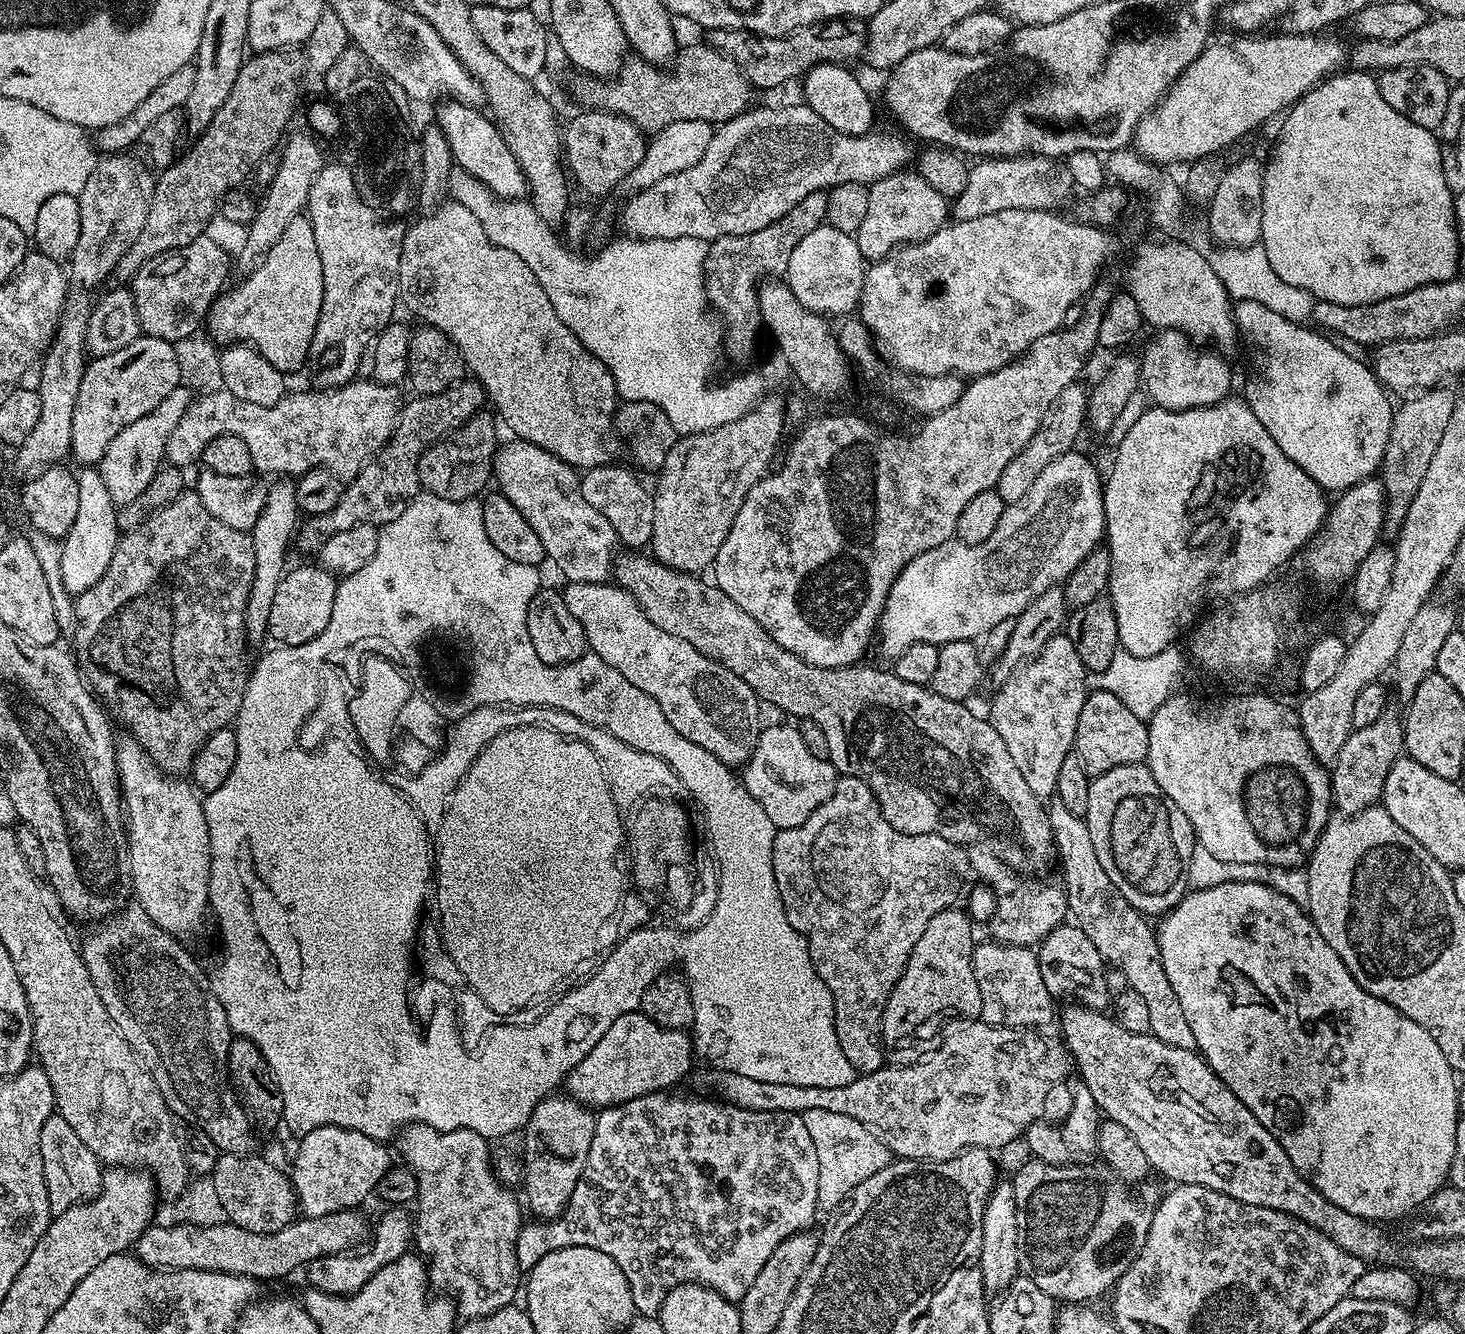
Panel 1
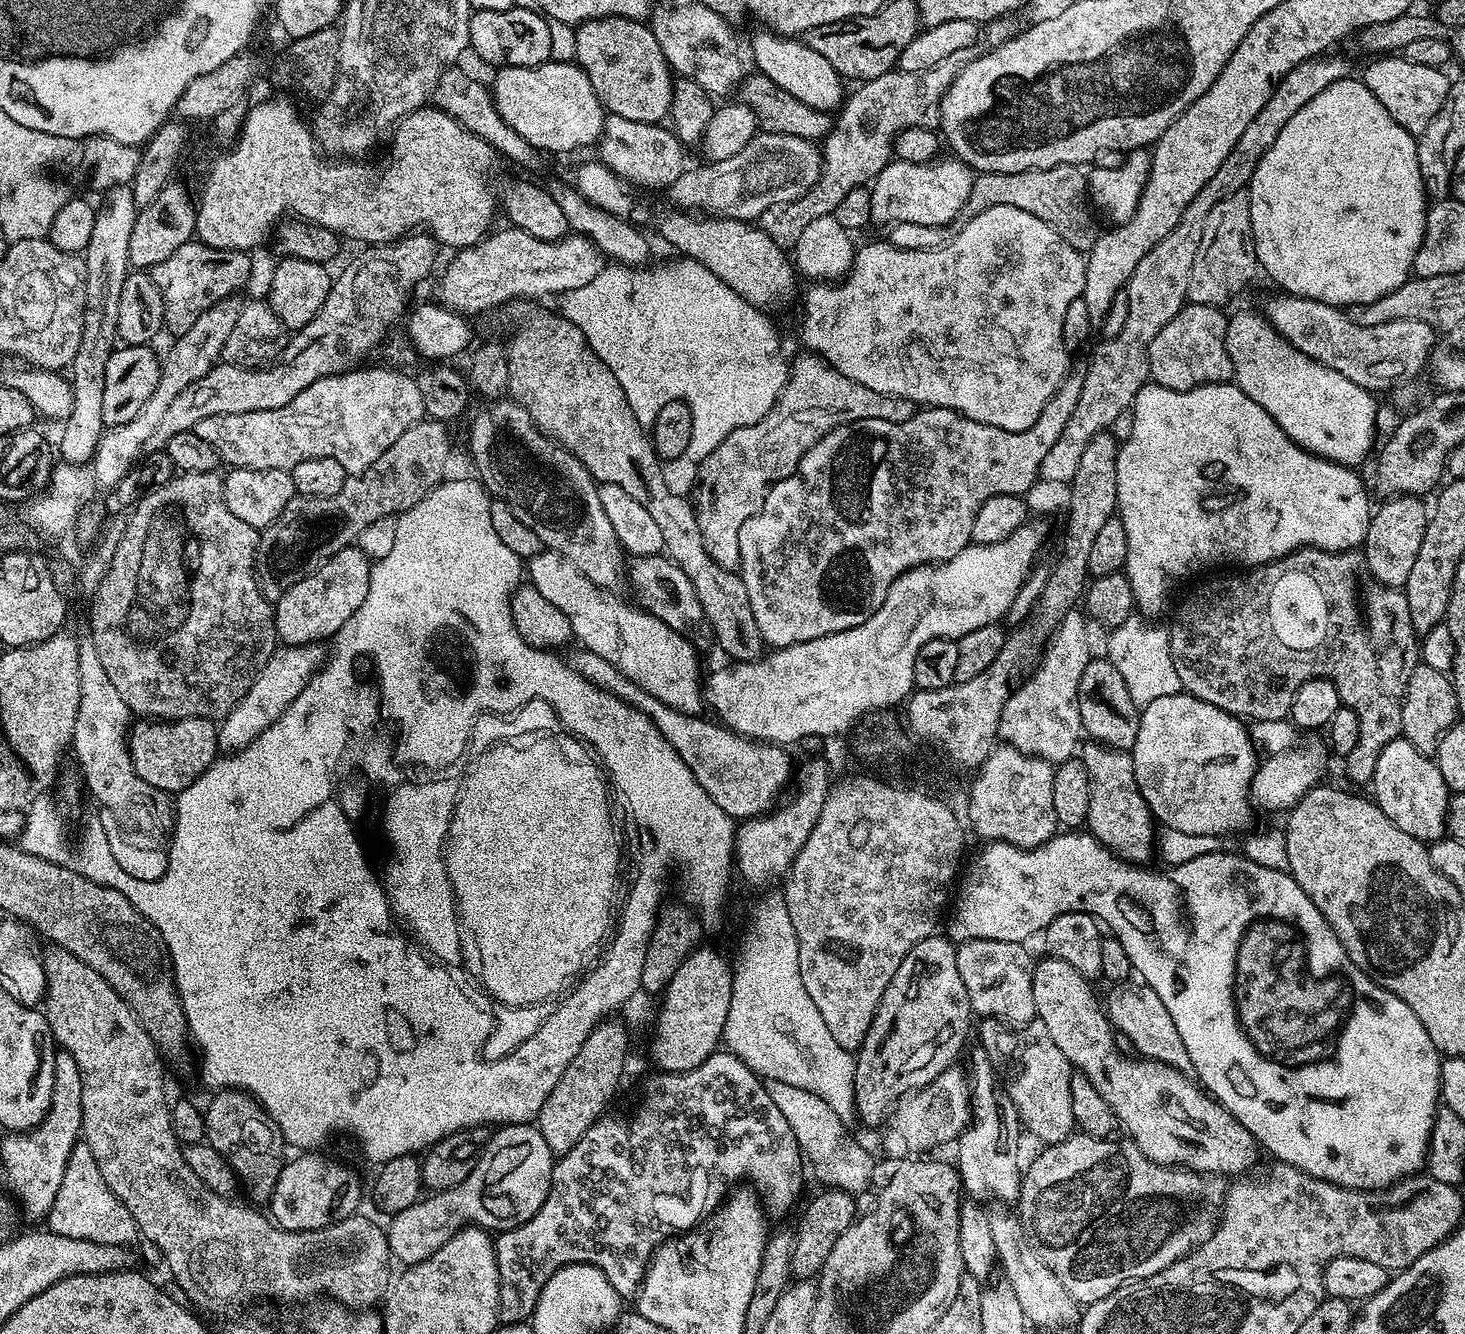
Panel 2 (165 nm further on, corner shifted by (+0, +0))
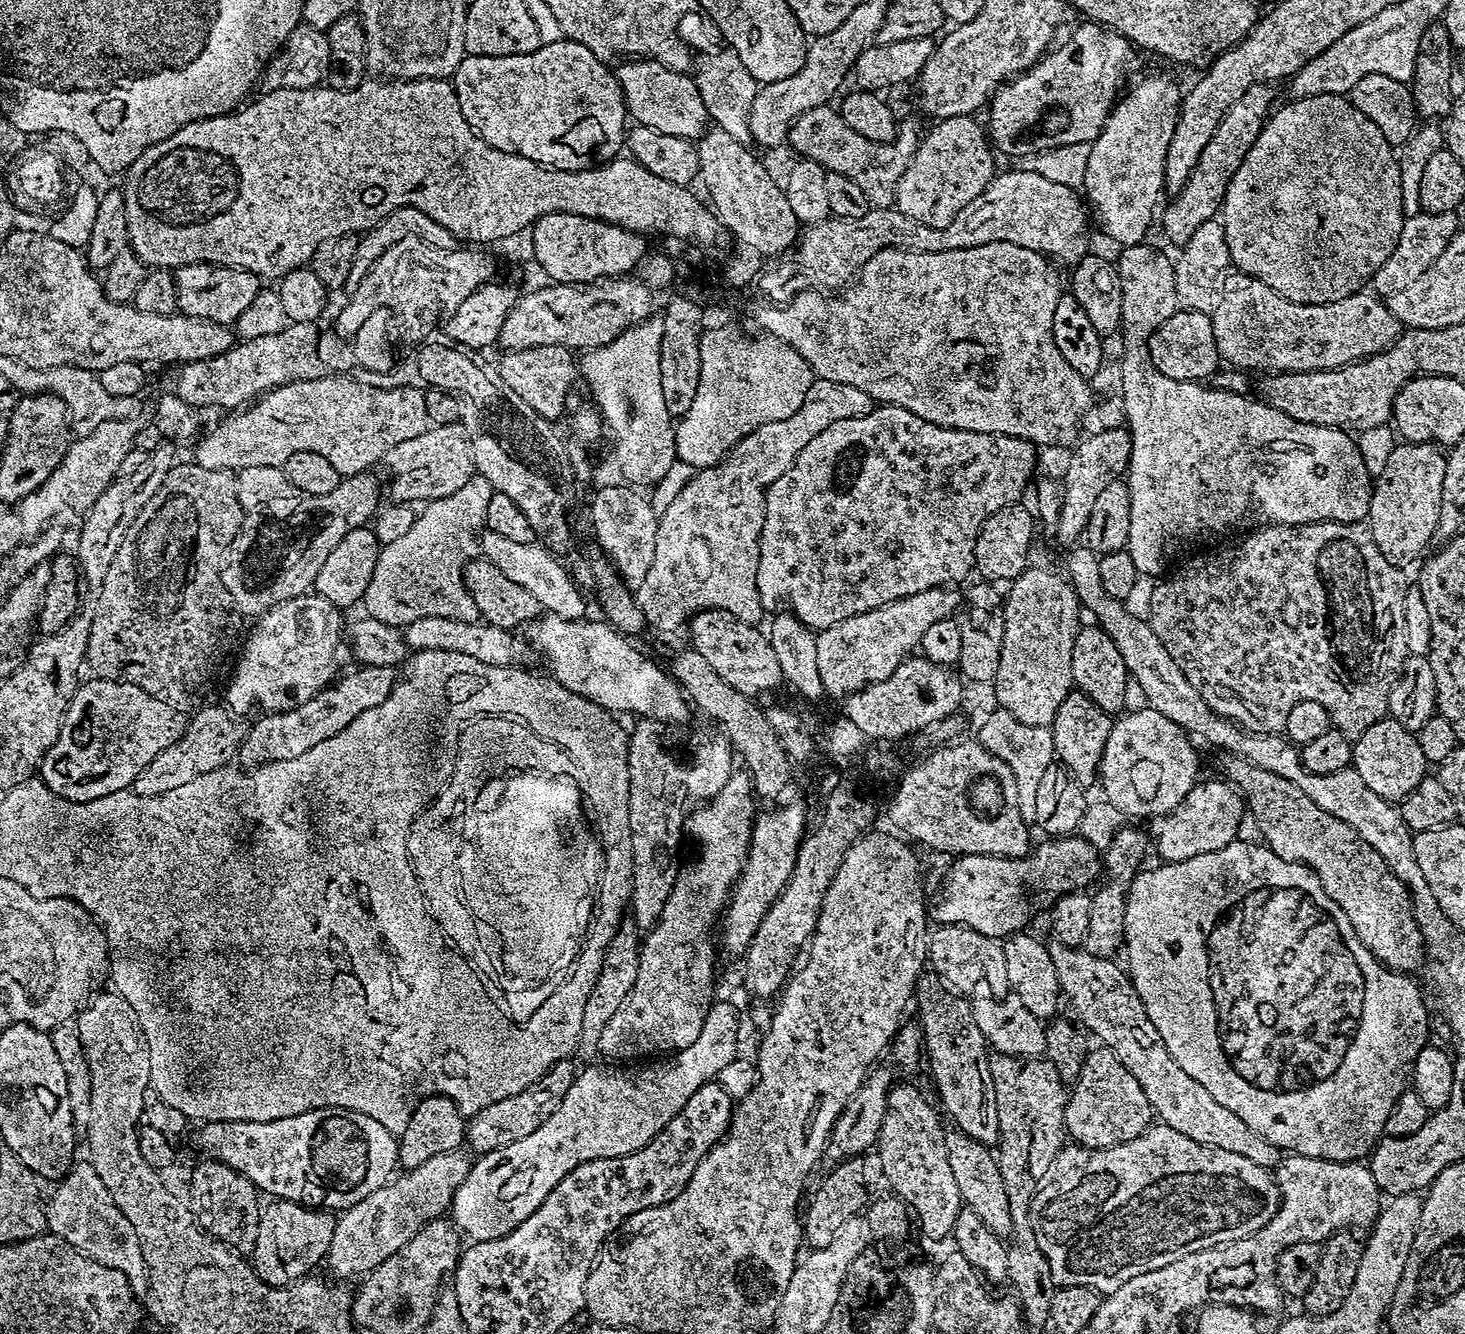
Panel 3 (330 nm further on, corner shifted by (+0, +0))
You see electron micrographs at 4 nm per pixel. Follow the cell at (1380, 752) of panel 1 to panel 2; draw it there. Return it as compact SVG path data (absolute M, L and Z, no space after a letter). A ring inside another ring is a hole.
M1300 548L1296 552L1290 553L1288 556L1284 556L1280 560L1272 560L1268 564L1260 564L1256 568L1249 568L1239 573L1241 576L1228 576L1225 580L1220 580L1217 584L1212 584L1209 588L1200 588L1193 594L1189 600L1184 600L1176 608L1176 613L1172 616L1172 625L1167 625L1167 631L1169 634L1169 646L1170 654L1173 656L1174 667L1178 672L1178 678L1181 679L1181 689L1187 692L1189 696L1198 698L1202 702L1210 702L1210 706L1218 706L1222 710L1226 710L1232 716L1244 717L1249 721L1253 720L1279 720L1282 714L1287 714L1292 705L1292 693L1294 691L1294 682L1301 680L1312 680L1316 676L1323 680L1329 680L1334 682L1334 686L1338 690L1340 695L1341 705L1350 710L1354 710L1358 714L1358 746L1354 746L1354 750L1350 750L1350 754L1343 757L1342 764L1344 764L1344 772L1353 780L1356 784L1364 784L1364 786L1371 785L1374 778L1374 766L1378 766L1378 754L1382 754L1384 747L1390 742L1401 739L1402 736L1402 706L1404 705L1404 695L1406 694L1406 686L1408 685L1408 679L1410 674L1416 668L1418 663L1418 637L1414 626L1410 622L1410 606L1406 602L1403 591L1398 588L1387 588L1382 582L1378 582L1378 578L1374 578L1374 574L1370 574L1370 566L1366 564L1366 558L1363 551L1353 550L1351 552L1327 552L1321 548Z

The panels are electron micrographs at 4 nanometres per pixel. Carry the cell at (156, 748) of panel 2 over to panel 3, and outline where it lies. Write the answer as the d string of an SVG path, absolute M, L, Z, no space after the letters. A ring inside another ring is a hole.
M92 678L89 684L88 681L81 683L72 699L67 701L64 724L54 746L50 746L44 761L39 764L39 779L54 794L83 804L123 788L131 789L142 770L146 770L146 766L150 766L150 762L168 746L174 746L180 740L186 727L186 716L179 711L183 712L175 703L147 692L142 686L103 678Z

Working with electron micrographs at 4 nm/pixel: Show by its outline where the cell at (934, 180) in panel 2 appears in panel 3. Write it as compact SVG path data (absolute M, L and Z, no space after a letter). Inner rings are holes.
M975 115L955 116L933 123L933 128L928 138L922 140L917 147L916 153L908 164L906 174L896 191L895 207L902 214L908 215L922 226L934 228L948 227L977 199L986 189L989 183L998 173L996 167L997 153L990 143L989 133L985 125L976 121Z

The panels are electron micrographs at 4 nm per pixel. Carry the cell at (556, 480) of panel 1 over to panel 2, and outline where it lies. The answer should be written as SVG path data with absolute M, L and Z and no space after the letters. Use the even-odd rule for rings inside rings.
M663 554L635 557L627 565L626 580L629 585L632 583L632 588L636 591L635 603L654 618L666 622L670 630L686 637L697 646L703 646L707 640L713 639L714 633L706 618L706 610L702 608L702 602L698 602L698 594L694 594L694 586L690 586L690 578L682 574L682 570L673 560L669 560Z

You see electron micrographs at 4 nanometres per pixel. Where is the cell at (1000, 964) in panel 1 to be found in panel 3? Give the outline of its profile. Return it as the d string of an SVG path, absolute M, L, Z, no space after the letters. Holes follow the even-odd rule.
M946 924L937 927L928 941L930 968L949 989L960 994L972 994L983 980L988 980L988 988L997 997L1009 995L1008 975L1006 974L1006 954L1004 945L997 937L978 934L965 924Z

